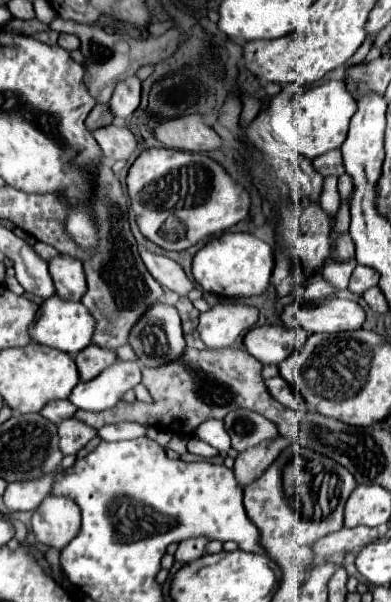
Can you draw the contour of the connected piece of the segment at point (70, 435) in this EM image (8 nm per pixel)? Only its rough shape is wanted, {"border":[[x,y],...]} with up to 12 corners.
{"border":[[67,419],[59,425],[59,449],[75,455],[95,435],[93,427]]}

